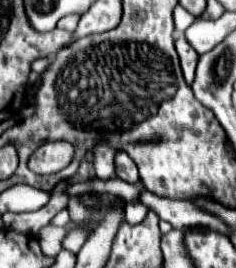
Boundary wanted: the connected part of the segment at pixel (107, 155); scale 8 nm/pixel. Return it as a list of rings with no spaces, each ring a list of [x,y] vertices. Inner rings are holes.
[[[98,144],[94,150],[94,170],[96,176],[106,180],[106,178],[114,178],[114,156],[118,154],[118,148],[108,148],[106,144]]]

